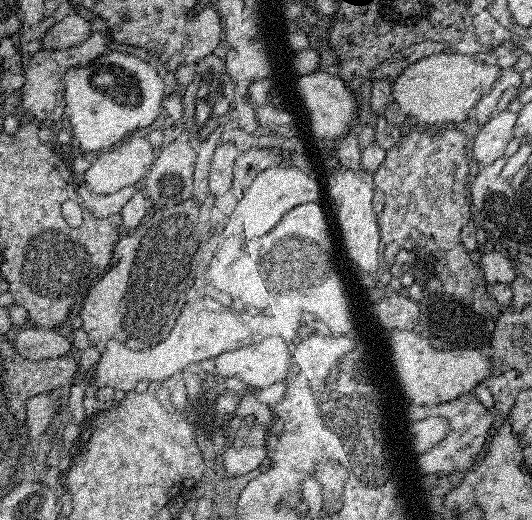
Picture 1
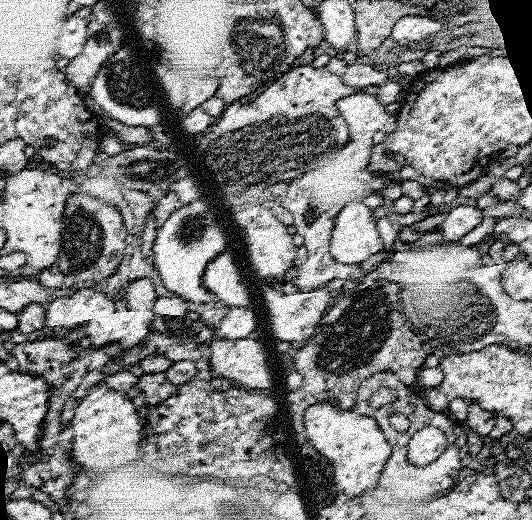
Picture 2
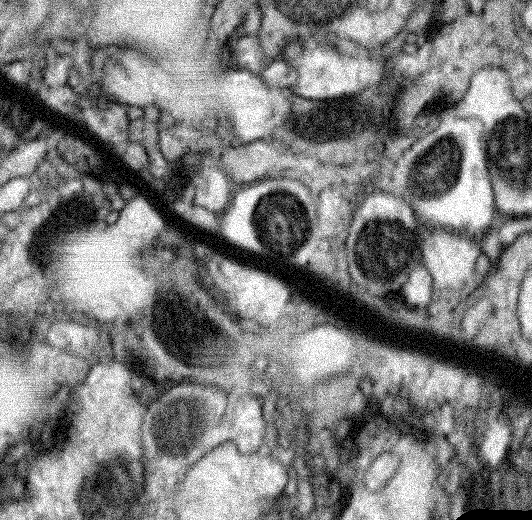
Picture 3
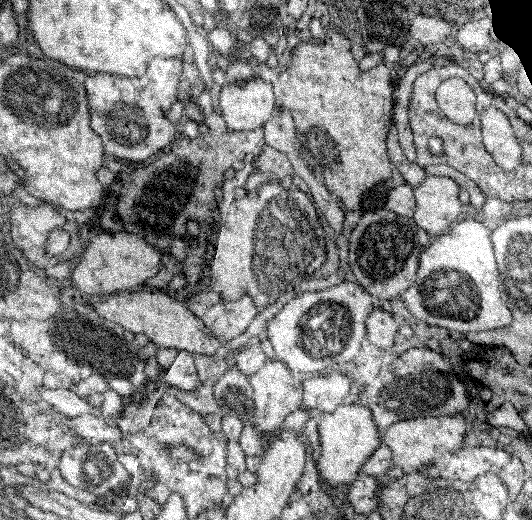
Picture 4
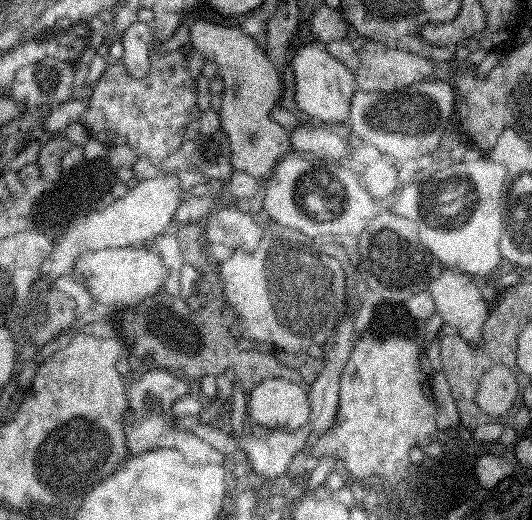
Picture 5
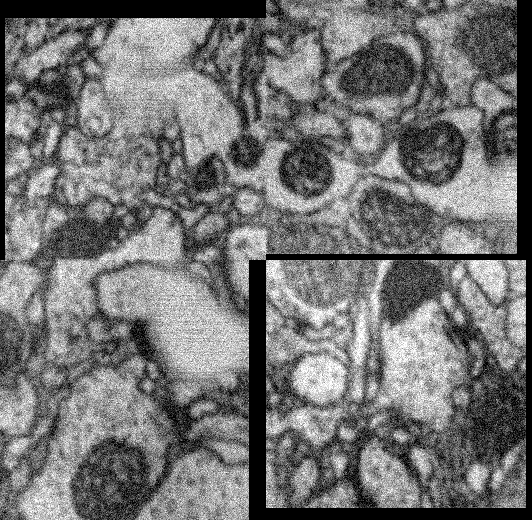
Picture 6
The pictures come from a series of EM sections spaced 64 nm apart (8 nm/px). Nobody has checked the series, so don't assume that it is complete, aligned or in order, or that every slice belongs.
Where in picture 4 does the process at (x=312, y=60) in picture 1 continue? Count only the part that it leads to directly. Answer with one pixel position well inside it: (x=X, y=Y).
(x=363, y=498)

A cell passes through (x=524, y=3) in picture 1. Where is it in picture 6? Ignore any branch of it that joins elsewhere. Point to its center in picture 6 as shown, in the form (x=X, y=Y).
(x=36, y=34)

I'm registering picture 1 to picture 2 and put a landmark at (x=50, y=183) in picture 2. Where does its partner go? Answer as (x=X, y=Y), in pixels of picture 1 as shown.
(x=231, y=17)

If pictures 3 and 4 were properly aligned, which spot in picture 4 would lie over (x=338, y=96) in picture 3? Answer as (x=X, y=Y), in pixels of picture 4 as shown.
(x=418, y=417)

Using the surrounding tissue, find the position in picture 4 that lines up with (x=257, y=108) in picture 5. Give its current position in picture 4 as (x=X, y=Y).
(x=283, y=428)

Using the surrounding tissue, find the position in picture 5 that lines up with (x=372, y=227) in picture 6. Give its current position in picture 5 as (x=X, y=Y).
(x=375, y=265)

